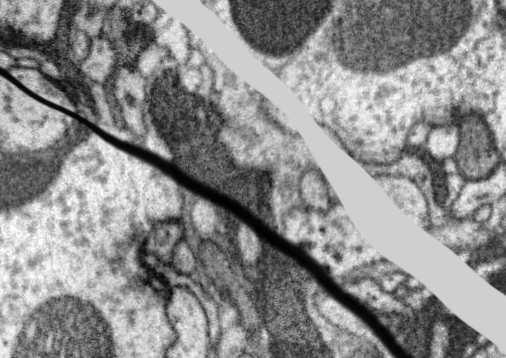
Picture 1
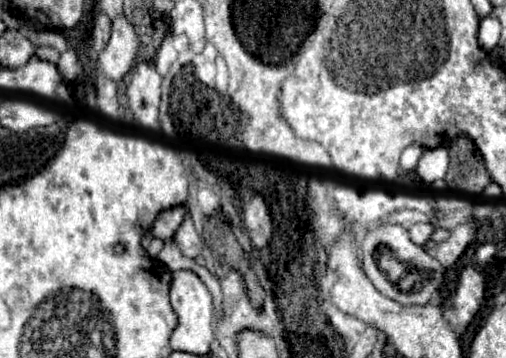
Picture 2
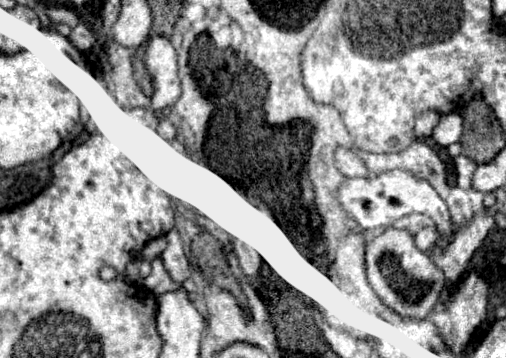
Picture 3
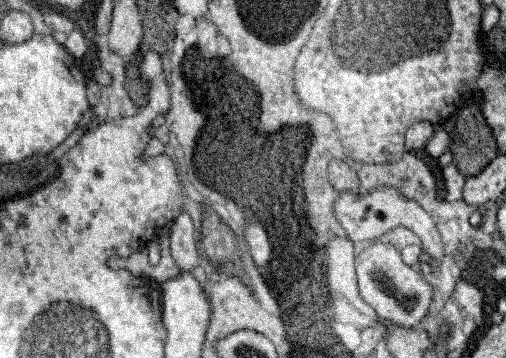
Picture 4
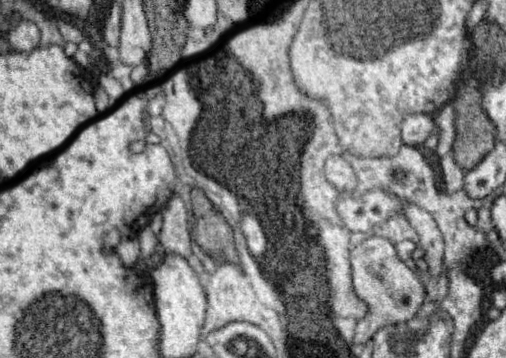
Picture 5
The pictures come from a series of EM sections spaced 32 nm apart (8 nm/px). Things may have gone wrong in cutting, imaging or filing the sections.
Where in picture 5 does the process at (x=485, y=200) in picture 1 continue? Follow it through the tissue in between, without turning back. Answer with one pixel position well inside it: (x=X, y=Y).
(x=493, y=171)

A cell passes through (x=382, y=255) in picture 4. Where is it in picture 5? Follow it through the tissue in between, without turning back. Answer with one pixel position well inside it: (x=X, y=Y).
(x=394, y=296)

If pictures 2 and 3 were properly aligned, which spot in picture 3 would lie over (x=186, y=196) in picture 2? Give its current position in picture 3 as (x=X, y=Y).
(x=172, y=227)

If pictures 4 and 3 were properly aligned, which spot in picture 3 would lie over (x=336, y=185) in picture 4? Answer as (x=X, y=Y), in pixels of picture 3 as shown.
(x=345, y=174)

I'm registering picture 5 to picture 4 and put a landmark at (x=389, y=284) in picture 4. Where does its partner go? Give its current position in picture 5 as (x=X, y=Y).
(x=385, y=278)

